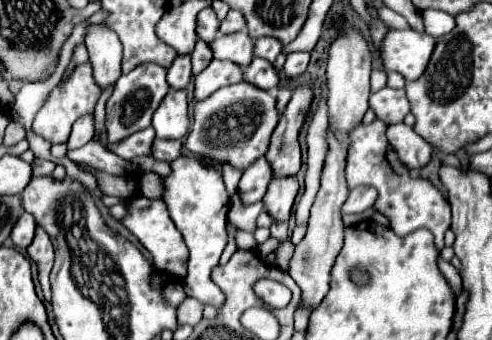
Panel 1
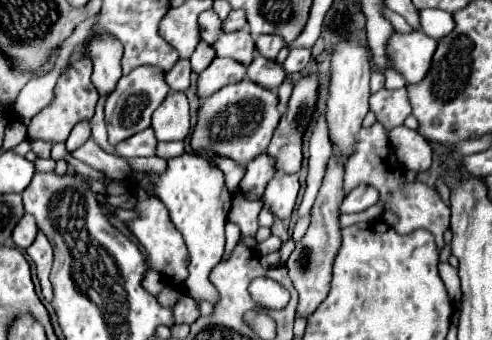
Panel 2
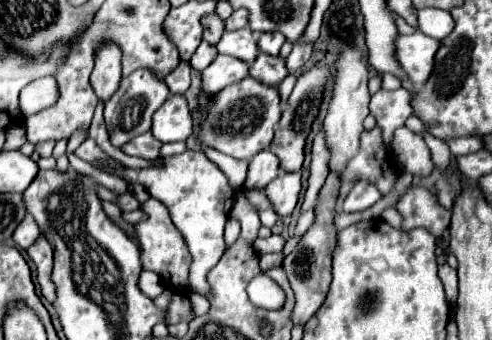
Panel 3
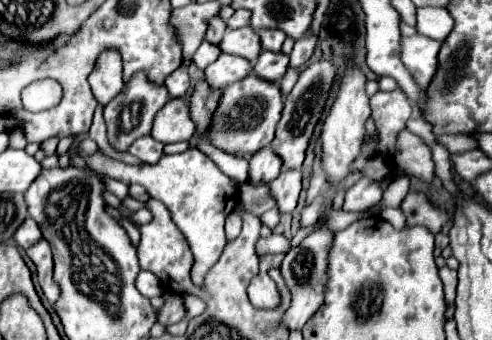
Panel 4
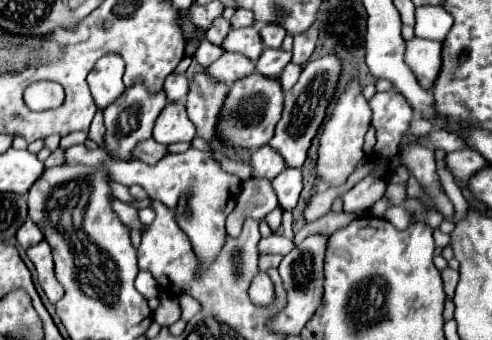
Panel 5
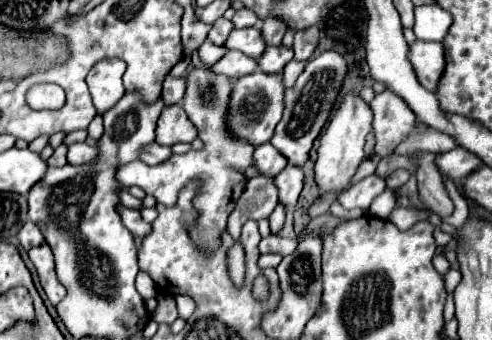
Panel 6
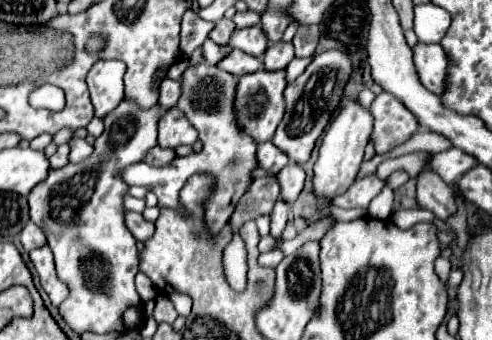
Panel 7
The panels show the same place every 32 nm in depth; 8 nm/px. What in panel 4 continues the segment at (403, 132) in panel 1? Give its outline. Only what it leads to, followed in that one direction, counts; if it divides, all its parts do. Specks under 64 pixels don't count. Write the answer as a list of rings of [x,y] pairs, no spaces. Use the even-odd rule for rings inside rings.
[[[408,130],[400,132],[400,140],[396,142],[394,160],[404,172],[408,172],[410,176],[416,176],[424,182],[430,182],[436,176],[432,150],[418,136],[414,136]]]

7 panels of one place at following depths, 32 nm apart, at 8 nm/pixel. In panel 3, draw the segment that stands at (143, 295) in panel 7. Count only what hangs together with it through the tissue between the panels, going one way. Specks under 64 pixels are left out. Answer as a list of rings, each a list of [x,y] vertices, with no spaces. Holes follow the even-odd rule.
[[[144,270],[144,272],[140,274],[138,288],[140,288],[148,298],[156,298],[156,296],[160,296],[160,292],[164,290],[160,278],[158,278],[154,272],[148,272],[148,270]]]

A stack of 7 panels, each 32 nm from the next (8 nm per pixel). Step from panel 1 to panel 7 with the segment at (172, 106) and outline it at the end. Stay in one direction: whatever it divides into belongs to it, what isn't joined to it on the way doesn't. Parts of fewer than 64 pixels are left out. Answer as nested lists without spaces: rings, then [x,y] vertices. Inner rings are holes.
[[[170,108],[162,114],[158,122],[158,144],[162,148],[178,148],[182,144],[194,144],[198,140],[198,132],[188,124],[188,118],[178,110]]]

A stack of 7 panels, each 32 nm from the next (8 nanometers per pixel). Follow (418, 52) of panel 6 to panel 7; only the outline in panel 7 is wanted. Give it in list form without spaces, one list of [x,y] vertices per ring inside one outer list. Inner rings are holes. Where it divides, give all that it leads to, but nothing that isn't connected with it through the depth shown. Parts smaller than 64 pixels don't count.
[[[416,44],[414,64],[422,84],[432,94],[442,96],[448,90],[448,56],[440,44]]]

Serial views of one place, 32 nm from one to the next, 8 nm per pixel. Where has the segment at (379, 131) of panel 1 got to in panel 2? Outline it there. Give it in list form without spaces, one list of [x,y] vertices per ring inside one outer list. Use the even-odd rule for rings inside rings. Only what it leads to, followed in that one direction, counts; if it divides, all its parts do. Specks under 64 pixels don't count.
[[[378,122],[372,128],[360,130],[358,142],[356,142],[356,152],[348,158],[348,162],[344,166],[345,195],[358,184],[370,184],[380,192],[380,200],[386,204],[386,210],[392,210],[398,216],[398,224],[394,226],[396,232],[406,234],[416,228],[424,228],[434,234],[438,248],[444,246],[442,234],[450,226],[450,208],[440,200],[438,192],[428,188],[426,184],[422,184],[422,182],[404,184],[404,170],[400,168],[390,144],[388,144],[386,132],[384,132],[382,124],[378,124]]]

